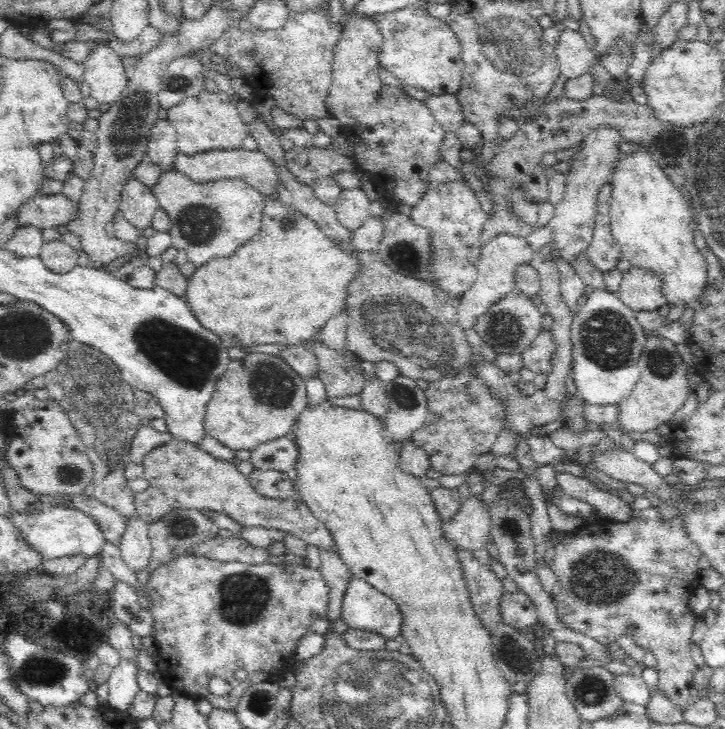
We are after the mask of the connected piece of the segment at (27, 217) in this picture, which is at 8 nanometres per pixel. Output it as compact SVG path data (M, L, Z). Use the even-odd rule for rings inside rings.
M36 193L20 207L20 225L38 225L42 229L57 227L63 229L77 214L77 204L63 195L41 195Z

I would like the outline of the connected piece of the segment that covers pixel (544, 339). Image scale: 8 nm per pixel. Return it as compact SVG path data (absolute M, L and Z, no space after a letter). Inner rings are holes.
M543 330L532 341L532 344L523 350L523 366L532 370L535 375L548 375L551 371L551 356L555 350L551 331Z

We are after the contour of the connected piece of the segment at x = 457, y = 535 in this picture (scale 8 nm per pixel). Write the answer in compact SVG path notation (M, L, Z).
M471 496L461 503L458 512L440 526L444 542L450 543L456 552L484 549L490 537L491 515L478 497Z

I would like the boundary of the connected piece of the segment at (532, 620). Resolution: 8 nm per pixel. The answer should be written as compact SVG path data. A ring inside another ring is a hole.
M524 591L504 593L501 597L502 616L508 624L522 629L539 622L538 607Z

